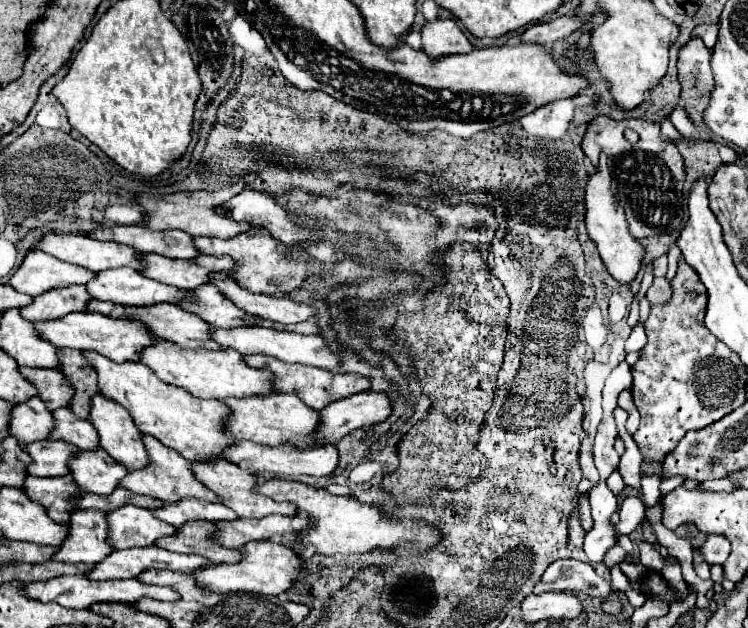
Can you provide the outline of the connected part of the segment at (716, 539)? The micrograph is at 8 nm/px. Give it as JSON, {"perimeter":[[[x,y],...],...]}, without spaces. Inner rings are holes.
{"perimeter":[[[710,534],[708,540],[704,542],[704,546],[700,548],[700,552],[708,564],[722,564],[726,560],[726,556],[730,554],[730,542],[726,536]]]}

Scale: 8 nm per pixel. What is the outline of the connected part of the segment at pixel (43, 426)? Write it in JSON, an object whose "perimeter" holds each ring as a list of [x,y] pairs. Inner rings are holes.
{"perimeter":[[[38,396],[28,400],[26,404],[14,406],[12,420],[10,420],[10,434],[26,444],[36,440],[46,440],[54,430],[54,416],[46,408]]]}

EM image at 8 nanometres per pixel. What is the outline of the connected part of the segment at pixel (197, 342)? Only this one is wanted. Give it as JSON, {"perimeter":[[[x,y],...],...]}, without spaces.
{"perimeter":[[[154,304],[142,308],[142,318],[132,316],[134,320],[144,320],[150,326],[150,332],[156,336],[176,342],[182,348],[206,348],[222,350],[222,346],[210,336],[210,324],[204,322],[194,312],[178,308],[174,304]]]}

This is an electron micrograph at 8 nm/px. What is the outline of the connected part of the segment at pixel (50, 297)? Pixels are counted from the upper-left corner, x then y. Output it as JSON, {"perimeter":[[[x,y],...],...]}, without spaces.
{"perimeter":[[[70,286],[36,296],[34,304],[30,304],[30,308],[22,308],[20,312],[30,322],[60,320],[72,312],[86,312],[90,300],[92,296],[88,294],[86,286]]]}

